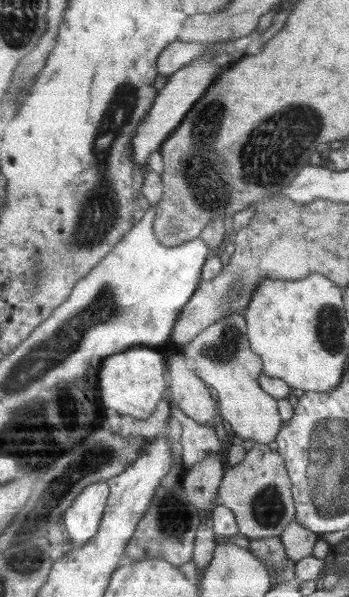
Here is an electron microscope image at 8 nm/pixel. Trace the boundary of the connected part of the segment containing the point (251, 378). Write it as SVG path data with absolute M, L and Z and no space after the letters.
M234 311L201 332L189 343L186 356L195 363L198 376L216 389L221 416L230 423L233 434L245 441L253 439L256 443L274 446L284 423L277 409L277 399L259 383L259 376L264 372L263 360L251 349L243 311Z

